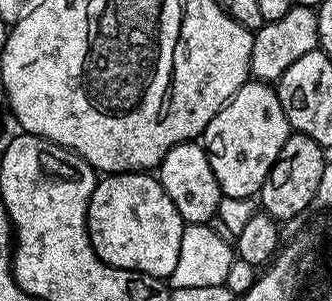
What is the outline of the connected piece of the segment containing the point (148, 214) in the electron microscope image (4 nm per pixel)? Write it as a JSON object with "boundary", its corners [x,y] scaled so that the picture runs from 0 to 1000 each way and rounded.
{"boundary":[[[443,571],[301,588],[280,625],[280,651],[262,668],[262,767],[301,864],[464,924],[512,927],[533,877],[533,837],[545,837],[554,748],[476,588]]]}

